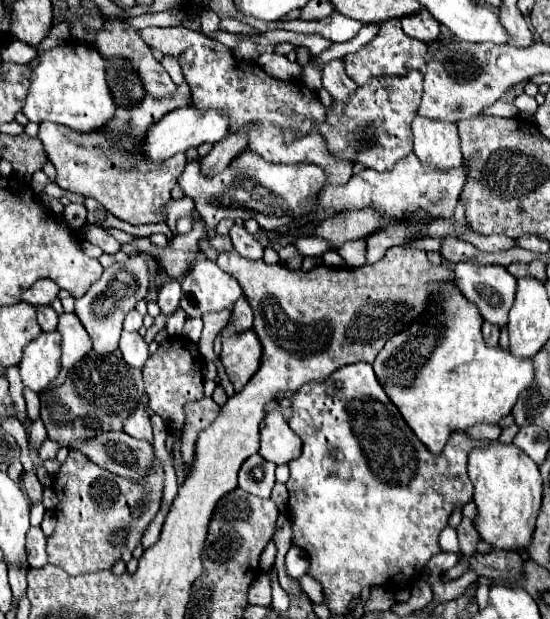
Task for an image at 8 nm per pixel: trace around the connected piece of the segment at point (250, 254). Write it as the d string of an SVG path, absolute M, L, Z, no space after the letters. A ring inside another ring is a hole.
M232 226L230 238L234 242L234 250L250 260L260 260L262 258L262 246L242 228L242 226Z

